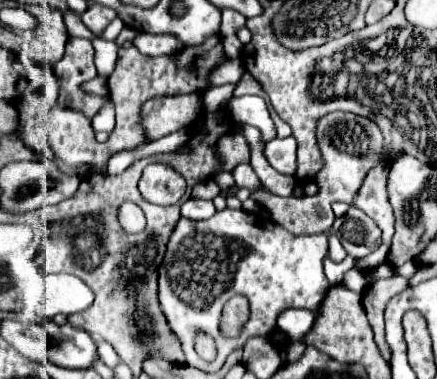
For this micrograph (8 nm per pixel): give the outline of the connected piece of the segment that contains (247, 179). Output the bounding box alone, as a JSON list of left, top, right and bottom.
[232,163,261,190]

